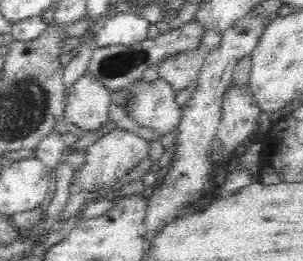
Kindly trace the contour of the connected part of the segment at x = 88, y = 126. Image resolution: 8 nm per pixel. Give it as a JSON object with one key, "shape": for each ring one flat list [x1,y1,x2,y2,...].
{"shape":[[83,75,69,91,62,124,73,124,86,134,98,135,109,122,111,93,99,81]]}

